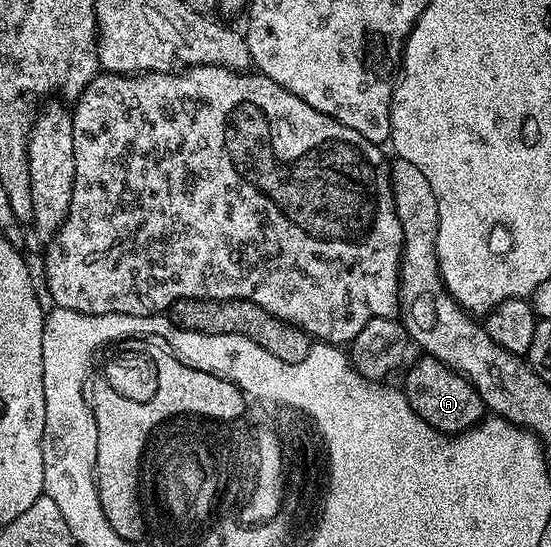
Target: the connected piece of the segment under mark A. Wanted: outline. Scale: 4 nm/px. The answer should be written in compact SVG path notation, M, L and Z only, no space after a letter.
M422 356L422 359L408 370L405 371L406 386L404 385L408 404L412 412L416 412L416 416L420 416L420 420L424 420L432 428L445 434L463 434L478 425L487 413L476 388L472 388L470 381L448 364L429 356Z

